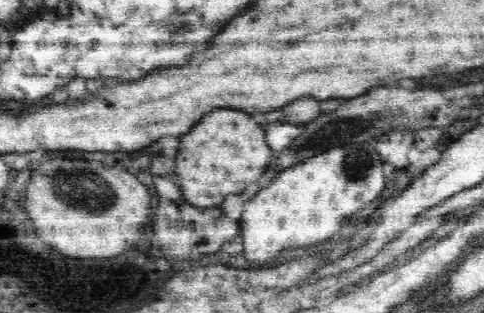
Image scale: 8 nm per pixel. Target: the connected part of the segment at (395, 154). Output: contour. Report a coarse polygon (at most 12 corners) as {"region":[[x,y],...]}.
{"region":[[415,130],[377,138],[376,151],[394,170],[409,167]]}

